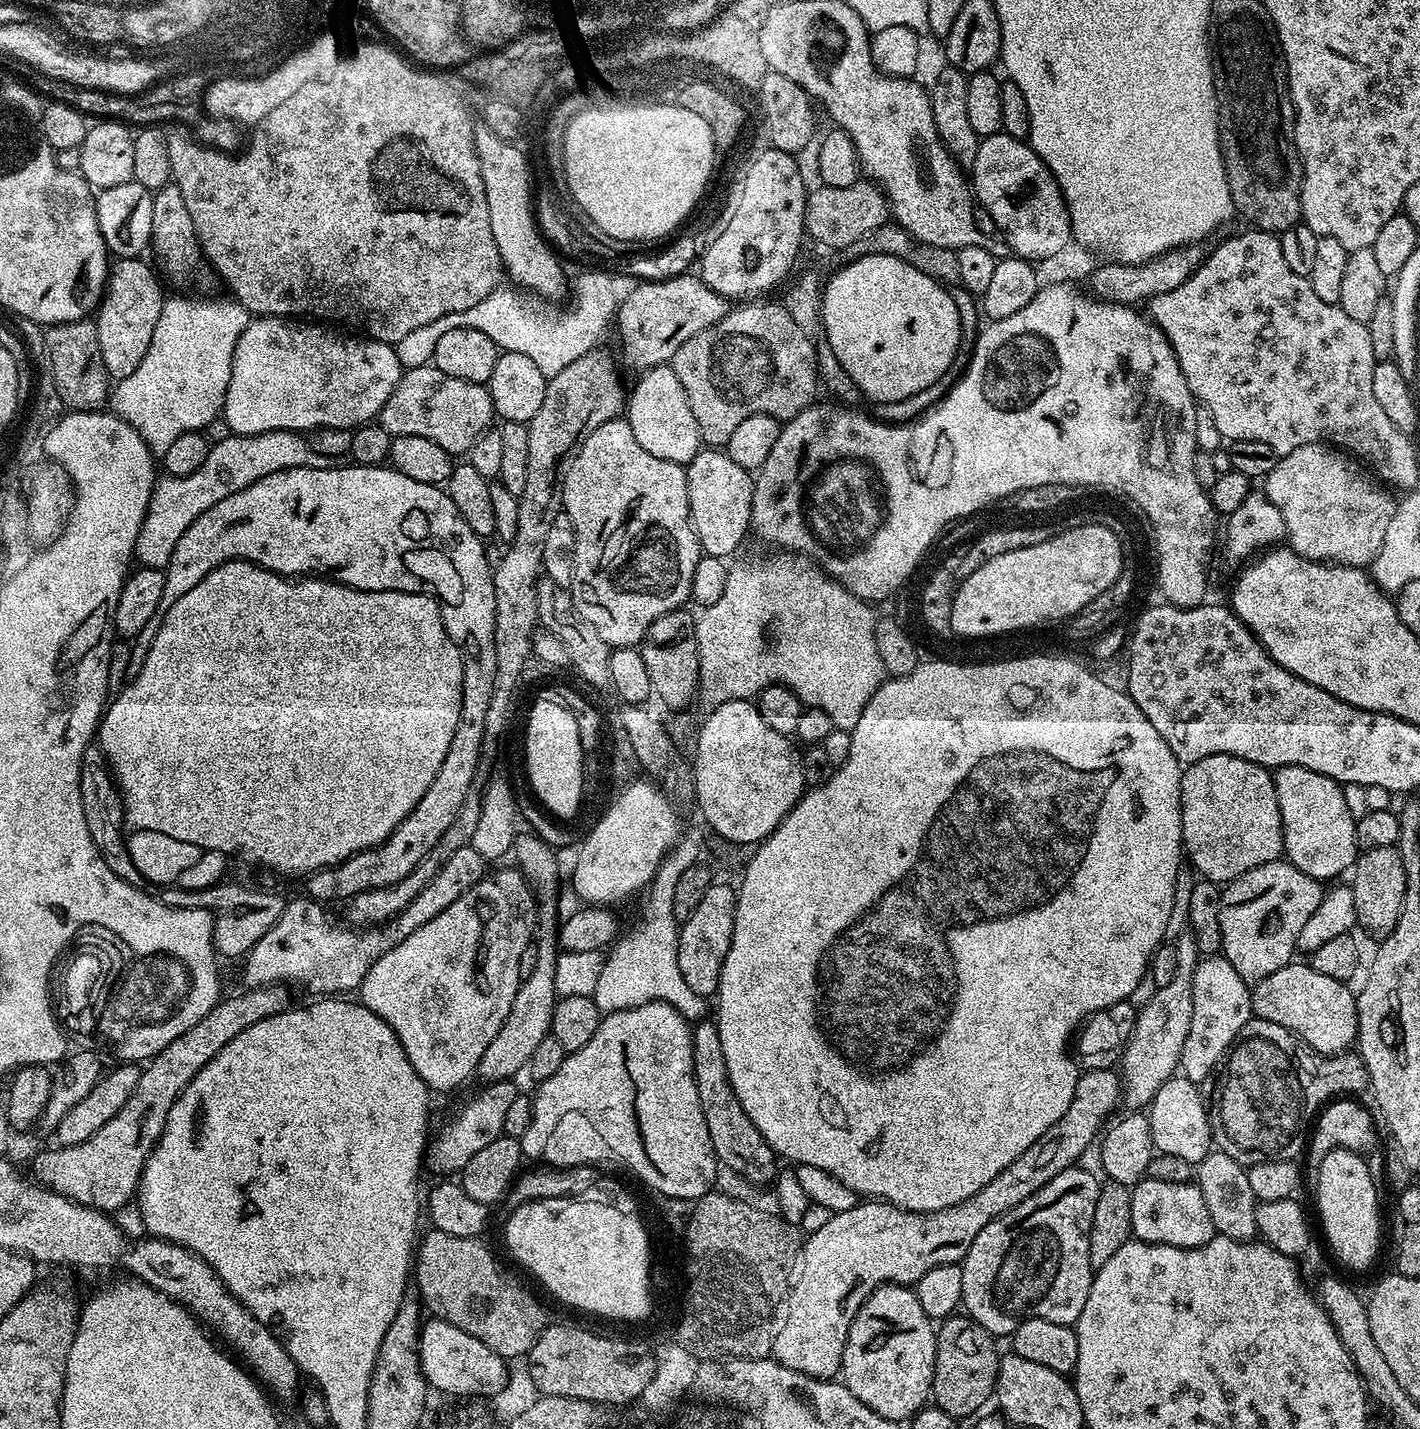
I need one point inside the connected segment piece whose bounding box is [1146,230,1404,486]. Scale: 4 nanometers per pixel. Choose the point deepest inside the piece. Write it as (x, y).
(1273, 363)

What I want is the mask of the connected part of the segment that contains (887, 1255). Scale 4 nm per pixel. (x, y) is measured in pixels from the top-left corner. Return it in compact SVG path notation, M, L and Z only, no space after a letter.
M1089 1068L1081 1071L1078 1086L1074 1086L1074 1100L1070 1102L1070 1110L1066 1110L1066 1114L1062 1114L1062 1118L1058 1118L1058 1122L1054 1122L1054 1126L1050 1126L1050 1130L1046 1130L1046 1134L1042 1134L1042 1138L1038 1138L1038 1142L1034 1142L1034 1146L1030 1146L1026 1154L1014 1158L1014 1162L1010 1162L1010 1166L1006 1166L1006 1170L1002 1170L1002 1174L998 1174L994 1182L978 1190L978 1194L966 1198L966 1202L958 1202L958 1206L933 1212L908 1212L905 1208L895 1208L893 1204L859 1202L850 1210L832 1215L826 1226L803 1237L800 1253L792 1267L786 1315L777 1331L772 1356L782 1366L807 1376L819 1380L835 1377L841 1371L840 1363L850 1326L872 1291L881 1288L883 1284L915 1286L918 1278L934 1270L934 1266L960 1264L970 1250L970 1242L974 1242L982 1226L1018 1206L1018 1202L1026 1202L1026 1198L1030 1198L1034 1190L1042 1190L1042 1186L1046 1186L1050 1178L1058 1178L1062 1170L1081 1163L1080 1155L1092 1143L1092 1147L1097 1143L1105 1127L1104 1119L1115 1110L1116 1104L1118 1108L1121 1100L1122 1081L1112 1068Z

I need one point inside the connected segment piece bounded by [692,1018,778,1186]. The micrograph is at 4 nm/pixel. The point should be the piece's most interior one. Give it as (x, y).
(739, 1146)

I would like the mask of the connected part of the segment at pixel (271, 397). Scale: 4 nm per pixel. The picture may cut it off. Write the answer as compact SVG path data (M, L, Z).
M282 316L249 319L246 330L242 330L234 346L230 386L226 386L222 419L228 424L231 435L257 436L267 432L309 434L318 428L355 430L379 417L382 406L386 406L386 398L390 398L402 375L395 347L356 334L343 336L335 330L340 331L320 322L297 322Z

